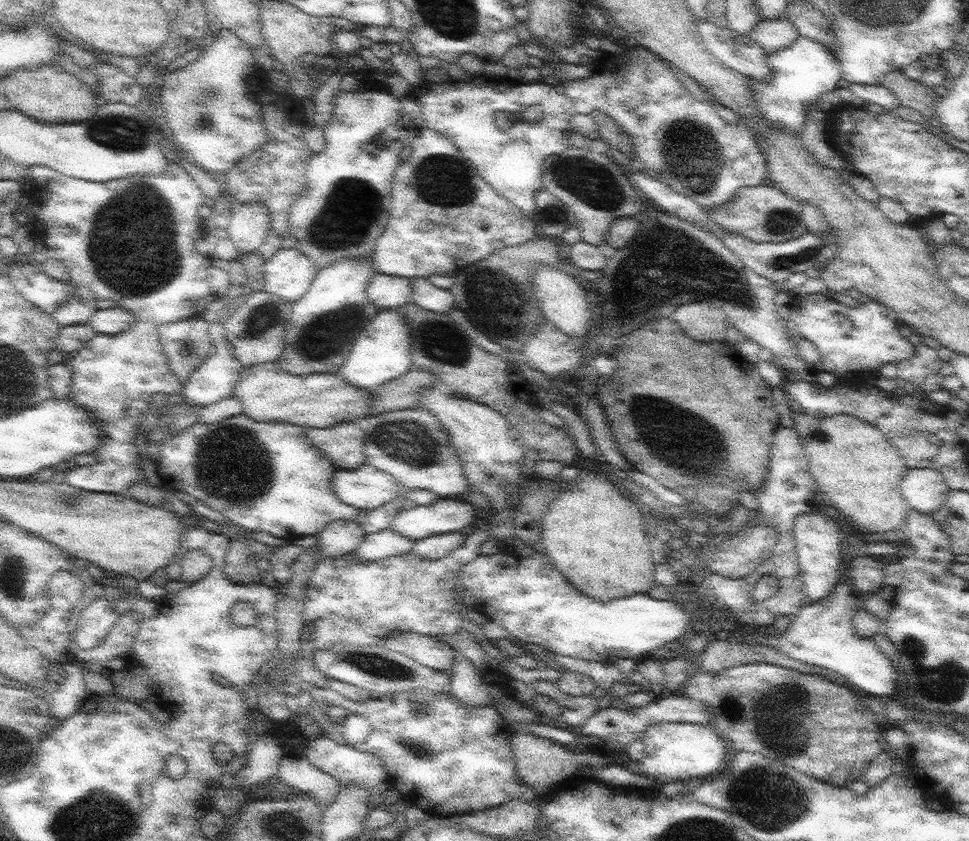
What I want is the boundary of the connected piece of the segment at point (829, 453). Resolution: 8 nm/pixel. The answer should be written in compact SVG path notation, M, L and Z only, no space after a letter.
M795 414L793 430L807 452L809 474L819 484L819 492L825 492L829 506L849 516L867 536L879 538L885 532L899 530L907 524L911 508L901 496L901 480L907 474L905 460L899 450L875 428L867 426L865 420L855 416L807 416Z

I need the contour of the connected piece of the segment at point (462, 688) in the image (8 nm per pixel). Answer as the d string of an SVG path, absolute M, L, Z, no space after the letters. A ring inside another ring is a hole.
M453 654L453 668L451 668L451 692L457 700L461 700L467 706L479 708L479 706L489 706L493 698L489 696L489 688L483 682L483 676L473 664L461 654Z

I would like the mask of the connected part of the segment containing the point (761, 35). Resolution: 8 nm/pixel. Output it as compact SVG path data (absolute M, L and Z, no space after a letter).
M773 18L773 20L761 20L751 30L751 40L757 42L769 56L777 54L779 50L785 50L797 40L797 30L787 18Z

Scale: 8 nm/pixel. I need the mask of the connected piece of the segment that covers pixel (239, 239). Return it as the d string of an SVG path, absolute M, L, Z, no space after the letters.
M231 200L231 222L225 230L241 254L257 252L271 230L267 206L261 202L239 204Z

